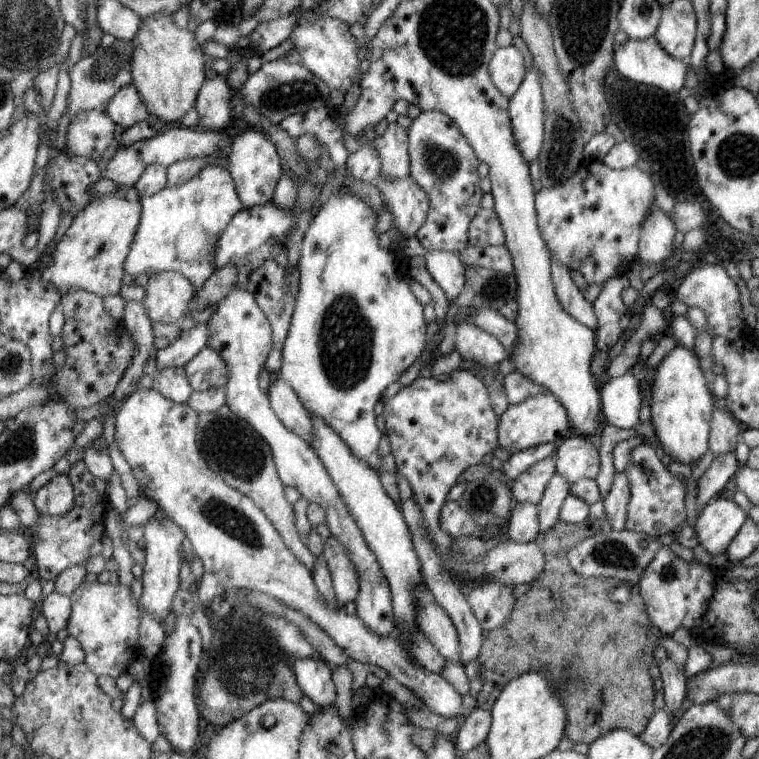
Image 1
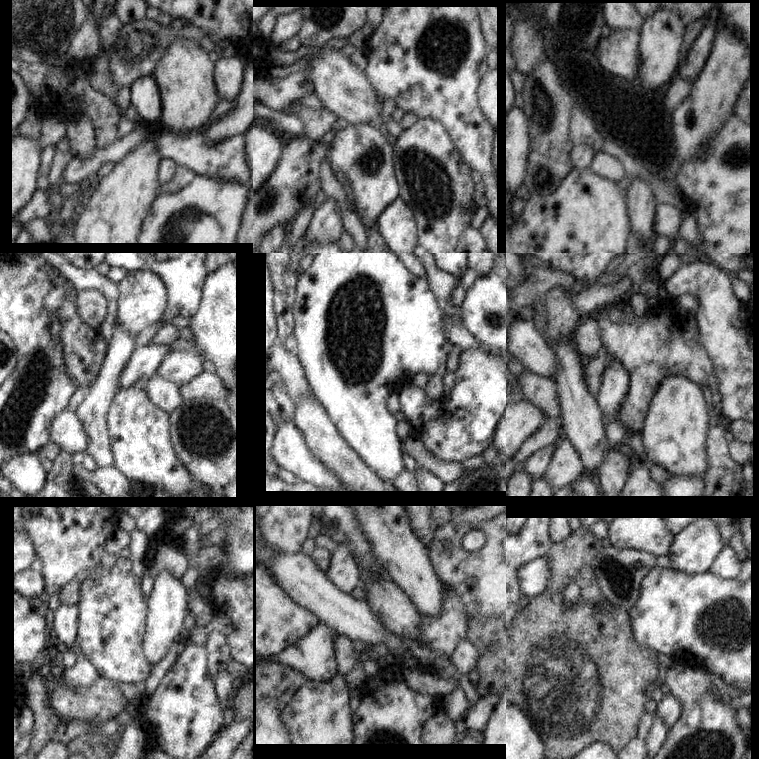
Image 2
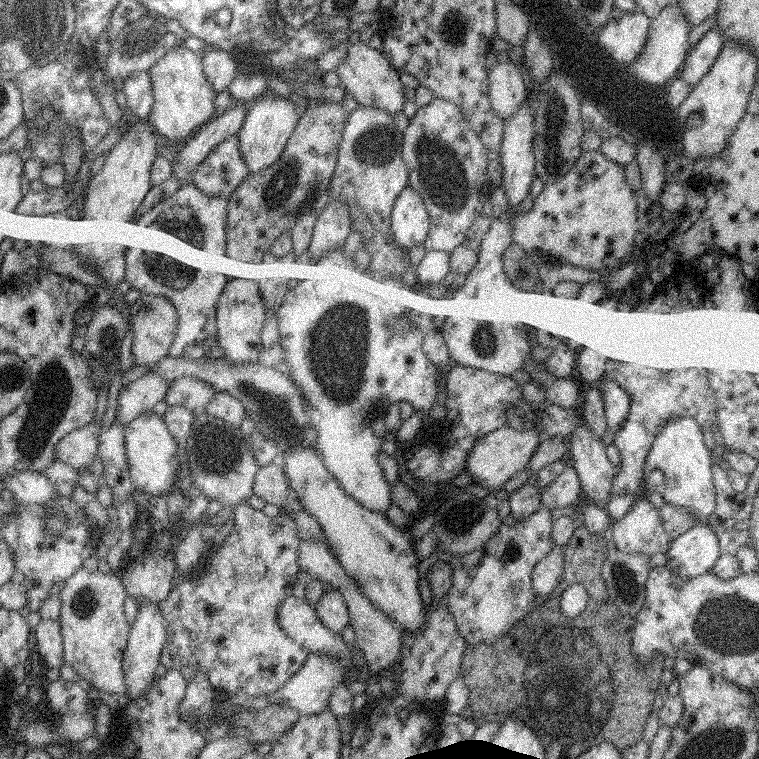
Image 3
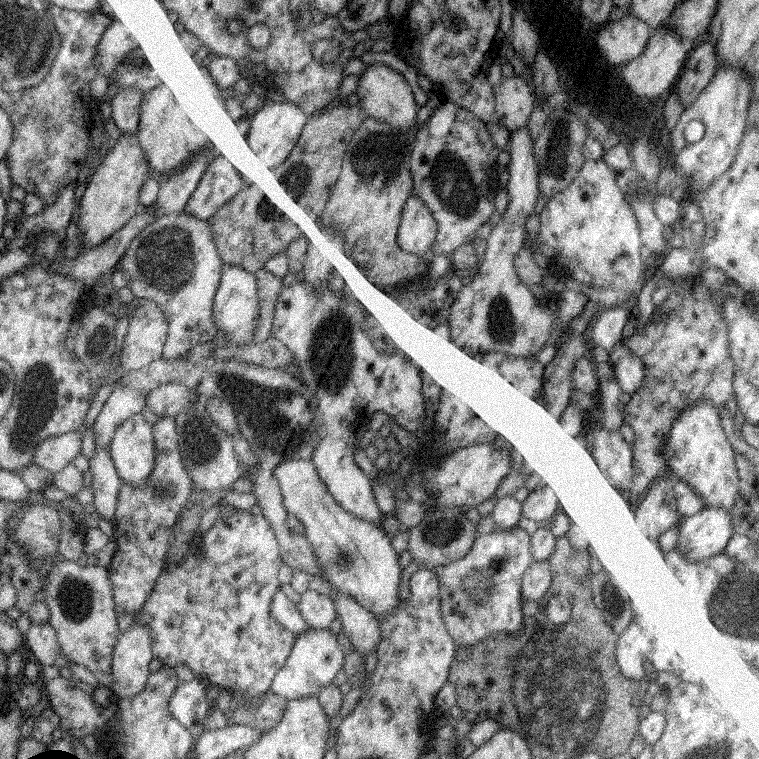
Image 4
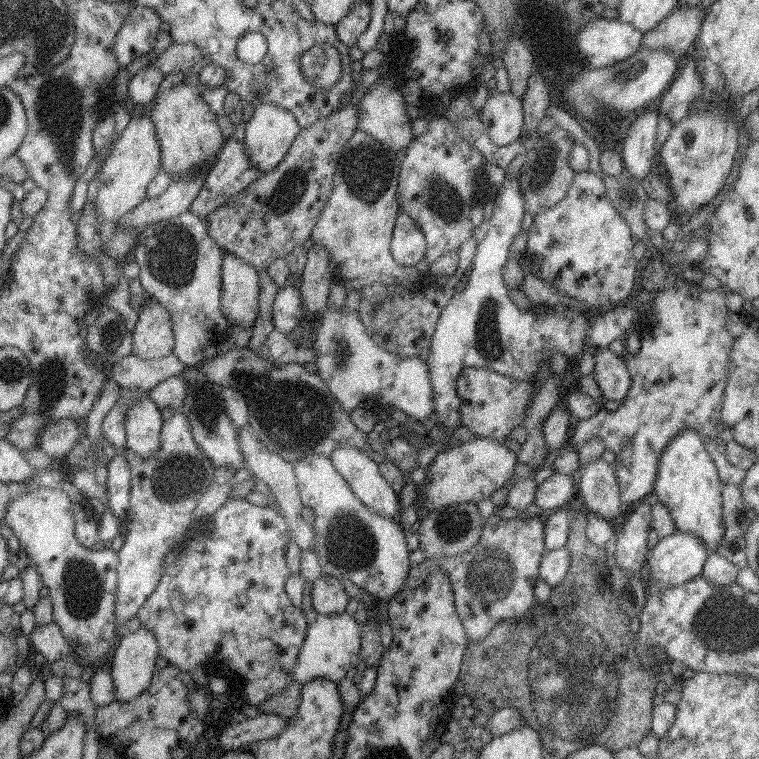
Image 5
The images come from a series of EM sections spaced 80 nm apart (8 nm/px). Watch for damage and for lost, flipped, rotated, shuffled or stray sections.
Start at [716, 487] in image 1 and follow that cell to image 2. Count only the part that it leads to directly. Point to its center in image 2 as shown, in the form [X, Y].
[680, 491]

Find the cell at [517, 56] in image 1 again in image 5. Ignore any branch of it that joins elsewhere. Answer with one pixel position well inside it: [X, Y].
[503, 117]

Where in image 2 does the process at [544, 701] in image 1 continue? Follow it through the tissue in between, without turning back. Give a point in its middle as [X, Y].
[511, 752]

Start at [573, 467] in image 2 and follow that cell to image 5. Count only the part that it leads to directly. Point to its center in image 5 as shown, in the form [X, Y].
[556, 492]

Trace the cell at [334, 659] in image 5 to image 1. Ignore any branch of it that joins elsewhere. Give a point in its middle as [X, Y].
[313, 676]

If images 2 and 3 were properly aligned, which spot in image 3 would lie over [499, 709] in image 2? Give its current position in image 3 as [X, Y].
[494, 738]

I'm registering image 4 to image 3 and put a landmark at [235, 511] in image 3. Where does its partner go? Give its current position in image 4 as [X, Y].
[223, 508]

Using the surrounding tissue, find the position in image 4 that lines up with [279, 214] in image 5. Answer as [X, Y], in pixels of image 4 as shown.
[275, 217]

